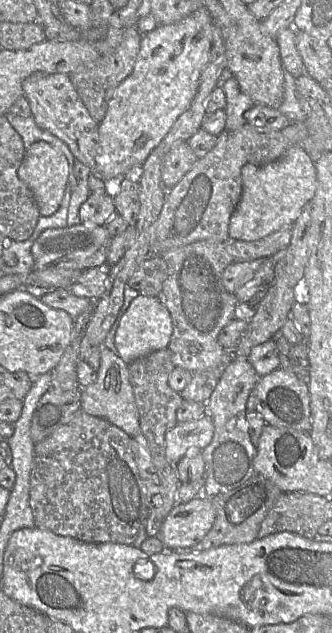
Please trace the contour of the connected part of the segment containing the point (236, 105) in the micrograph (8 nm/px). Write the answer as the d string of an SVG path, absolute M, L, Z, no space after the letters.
M235 78L224 81L220 87L226 95L225 131L235 131L246 124L244 113L255 106L255 103L241 92Z

